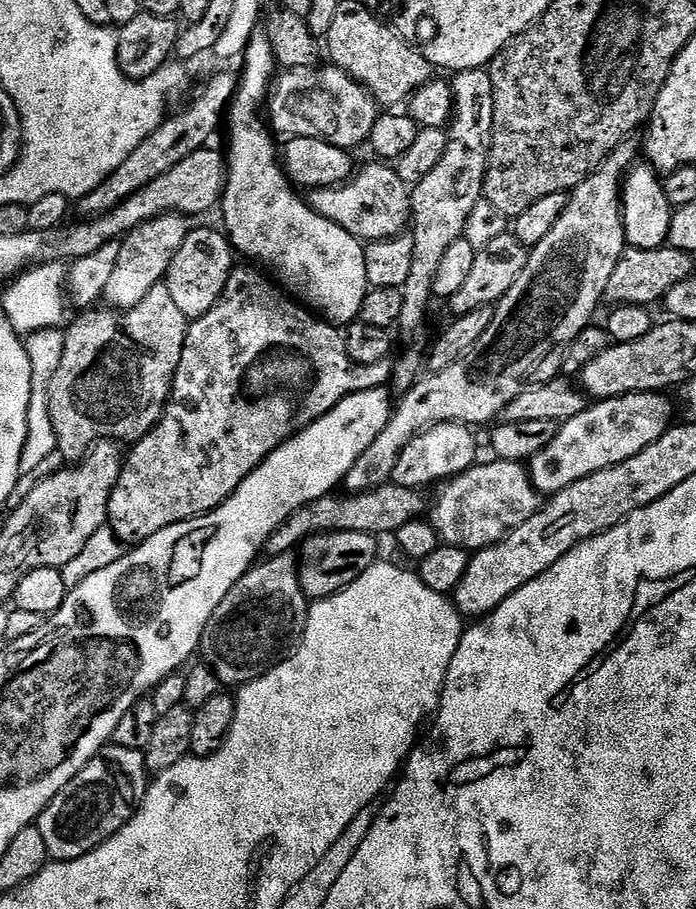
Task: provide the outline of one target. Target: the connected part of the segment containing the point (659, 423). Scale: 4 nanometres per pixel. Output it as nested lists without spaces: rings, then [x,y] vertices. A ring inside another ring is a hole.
[[[635,392],[589,403],[582,414],[563,421],[554,442],[532,457],[533,483],[541,493],[555,494],[590,474],[598,474],[598,470],[618,466],[618,462],[642,454],[646,446],[658,442],[673,427],[672,404],[666,397],[659,392]]]

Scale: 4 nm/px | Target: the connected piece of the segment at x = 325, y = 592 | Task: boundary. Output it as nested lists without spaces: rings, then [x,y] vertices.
[[[319,532],[304,541],[299,549],[300,584],[309,601],[315,602],[341,592],[350,586],[367,570],[377,563],[377,537],[371,532]]]

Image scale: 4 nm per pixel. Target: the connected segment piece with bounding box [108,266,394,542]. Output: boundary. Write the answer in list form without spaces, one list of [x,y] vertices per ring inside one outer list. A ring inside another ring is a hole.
[[[233,267],[232,277],[228,279],[225,295],[217,302],[205,316],[197,316],[189,323],[186,346],[182,350],[182,362],[176,371],[176,378],[172,383],[172,398],[168,401],[168,407],[164,409],[162,417],[155,428],[149,430],[143,438],[131,445],[132,453],[127,453],[124,471],[121,472],[116,489],[112,491],[110,506],[108,507],[108,524],[124,542],[139,542],[158,534],[164,528],[175,524],[181,524],[183,520],[192,520],[195,516],[203,516],[206,512],[212,512],[220,504],[227,502],[238,490],[238,486],[258,465],[278,446],[285,444],[288,439],[295,436],[306,426],[310,426],[318,418],[322,418],[338,402],[342,402],[350,394],[362,390],[374,390],[385,387],[391,381],[394,367],[391,359],[373,364],[357,364],[350,358],[346,346],[346,335],[335,323],[321,318],[315,311],[307,312],[300,304],[295,304],[274,281],[271,275],[263,276],[261,269]]]

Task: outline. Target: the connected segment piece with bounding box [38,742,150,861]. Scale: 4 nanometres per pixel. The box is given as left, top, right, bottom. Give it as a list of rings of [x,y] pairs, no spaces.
[[[109,743],[52,801],[39,818],[38,827],[46,837],[53,861],[82,858],[106,842],[126,822],[130,822],[148,793],[150,773],[145,753],[138,748],[123,748]]]

